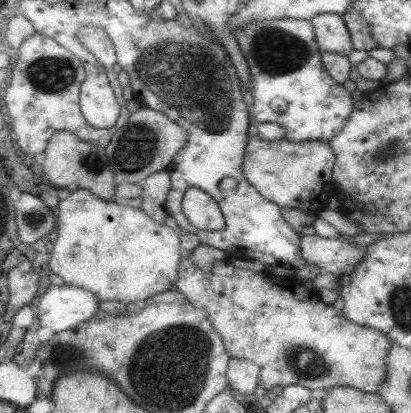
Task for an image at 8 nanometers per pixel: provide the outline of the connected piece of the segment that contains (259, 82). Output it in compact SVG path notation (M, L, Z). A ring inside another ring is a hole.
M284 17L254 22L236 30L234 37L242 47L251 71L253 88L250 96L254 102L250 118L252 123L277 123L286 130L285 138L294 143L316 140L329 142L343 130L354 109L355 101L352 92L334 81L326 71L310 20Z

